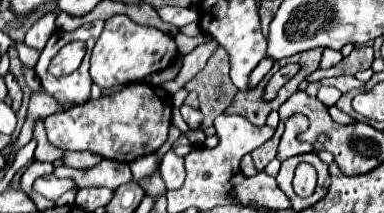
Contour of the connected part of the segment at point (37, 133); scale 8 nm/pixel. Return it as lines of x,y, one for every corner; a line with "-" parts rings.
37,120
33,136
37,139
37,147
35,149
34,157
40,162
55,162
63,158
63,150
53,148
47,139
45,132
44,121

